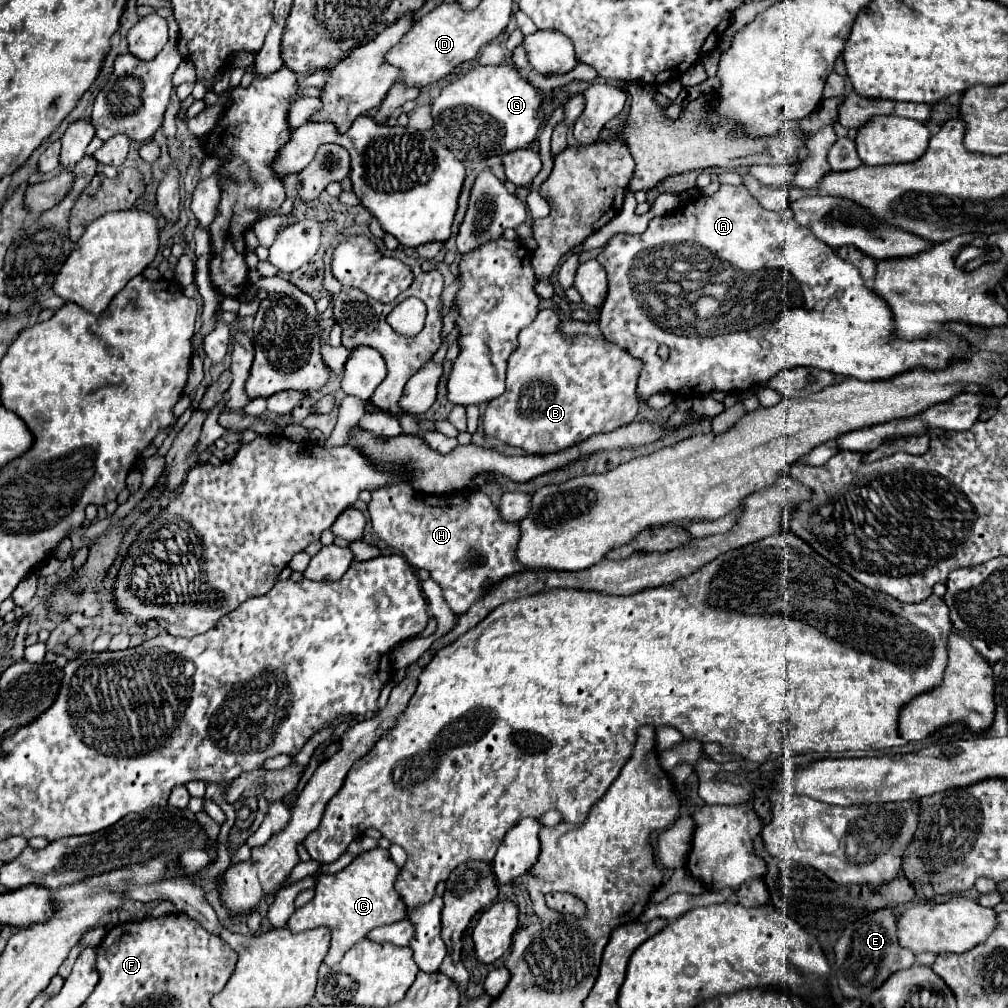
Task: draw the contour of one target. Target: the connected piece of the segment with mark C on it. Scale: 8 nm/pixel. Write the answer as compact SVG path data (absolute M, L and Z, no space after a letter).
M372 849L360 853L340 873L320 875L316 879L314 899L308 901L304 907L296 909L296 913L288 919L288 929L300 933L314 927L328 927L332 933L332 945L328 955L324 957L324 963L336 965L344 957L344 953L352 949L358 941L366 939L372 929L386 923L396 923L406 915L406 907L394 891L394 879L398 871L400 869L392 863L386 849Z

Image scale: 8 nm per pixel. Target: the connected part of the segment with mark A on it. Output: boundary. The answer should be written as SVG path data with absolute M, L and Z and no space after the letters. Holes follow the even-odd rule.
M722 185L714 195L698 195L698 197L690 197L688 203L682 203L676 211L668 213L668 215L660 215L660 217L652 217L648 223L648 229L640 235L628 235L628 233L618 233L614 235L600 251L600 255L596 257L596 261L606 269L608 273L608 295L604 299L602 311L600 311L600 319L598 325L604 333L604 339L612 345L618 345L622 349L626 349L630 355L638 357L644 361L644 369L642 375L638 379L638 387L636 387L636 397L638 401L646 401L650 395L654 393L674 393L674 395L708 395L714 391L724 391L724 393L744 393L756 385L766 383L772 375L776 375L778 371L784 369L792 369L798 365L810 365L810 367L818 367L818 369L826 369L844 377L856 377L862 381L876 381L876 379L888 379L896 373L914 369L914 367L926 367L926 369L944 369L948 365L948 361L962 357L964 351L960 349L960 337L952 335L948 341L944 341L944 333L936 335L936 337L926 337L926 339L918 339L918 341L894 341L892 339L892 331L894 331L894 323L890 317L890 309L888 305L874 295L874 291L870 291L870 287L864 283L864 279L860 277L858 269L852 263L846 263L844 259L840 259L838 255L834 255L834 249L826 243L822 243L820 239L816 239L812 235L812 231L808 227L800 227L796 221L788 221L782 219L778 213L774 211L766 211L762 209L746 191L744 185ZM706 285L728 285L728 297L712 301L702 299L700 295L704 295L704 287ZM666 345L668 347L668 359L662 359L658 355L658 347Z

